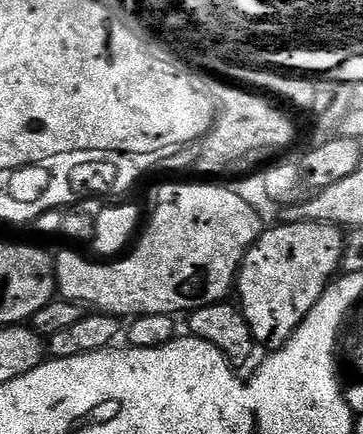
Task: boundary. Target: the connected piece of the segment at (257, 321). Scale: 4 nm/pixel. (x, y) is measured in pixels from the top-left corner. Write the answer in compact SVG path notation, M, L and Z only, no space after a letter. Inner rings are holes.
M287 222L284 226L264 229L245 252L237 275L237 306L242 311L245 321L251 329L254 341L261 347L279 348L292 341L295 329L307 319L307 313L317 304L325 287L336 277L343 263L345 234L338 226L329 222Z

